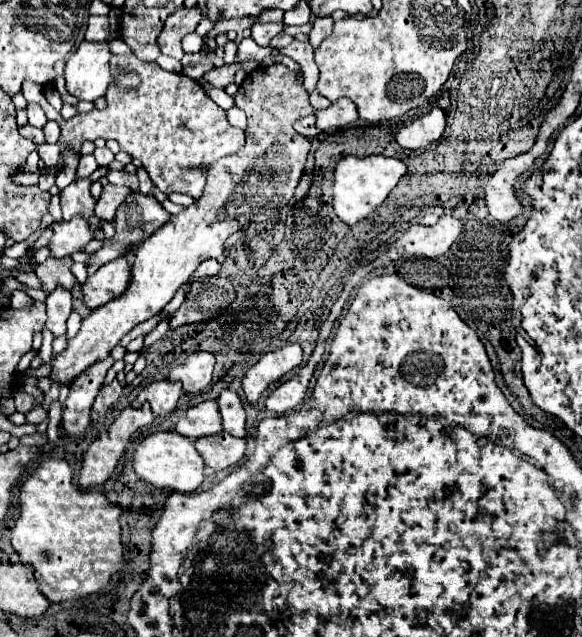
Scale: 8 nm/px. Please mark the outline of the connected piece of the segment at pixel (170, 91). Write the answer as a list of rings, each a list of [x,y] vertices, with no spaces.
[[[113,55],[111,61],[109,61],[109,67],[111,67],[111,75],[115,77],[117,71],[133,71],[141,77],[141,83],[135,87],[135,89],[121,89],[113,83],[109,83],[107,87],[107,93],[105,93],[105,99],[107,99],[107,107],[103,111],[99,109],[93,109],[89,113],[79,113],[75,115],[73,119],[63,119],[59,115],[59,111],[55,111],[49,101],[45,99],[43,95],[43,87],[37,85],[37,83],[29,83],[25,81],[23,83],[23,95],[27,101],[37,101],[47,119],[53,119],[59,123],[61,127],[61,137],[57,141],[57,145],[61,147],[61,157],[57,161],[55,167],[43,167],[43,173],[59,173],[63,167],[65,167],[65,161],[63,161],[63,151],[65,149],[73,149],[75,153],[79,153],[81,144],[85,139],[87,141],[95,141],[97,137],[101,139],[115,139],[119,141],[121,145],[121,151],[129,153],[133,159],[139,159],[143,169],[149,173],[153,185],[157,185],[163,193],[173,193],[173,191],[179,191],[179,193],[187,193],[191,195],[193,199],[197,199],[201,193],[203,193],[203,187],[205,187],[205,171],[199,167],[201,163],[213,163],[225,155],[233,155],[237,153],[237,149],[241,149],[245,145],[245,131],[243,129],[237,129],[237,127],[231,127],[227,117],[225,117],[225,111],[221,107],[217,107],[207,95],[205,91],[201,89],[201,85],[193,79],[189,79],[187,75],[181,75],[181,73],[169,73],[165,69],[161,69],[157,63],[151,63],[151,61],[141,61],[137,59],[135,55],[129,55],[129,57],[121,57],[121,55]]]

